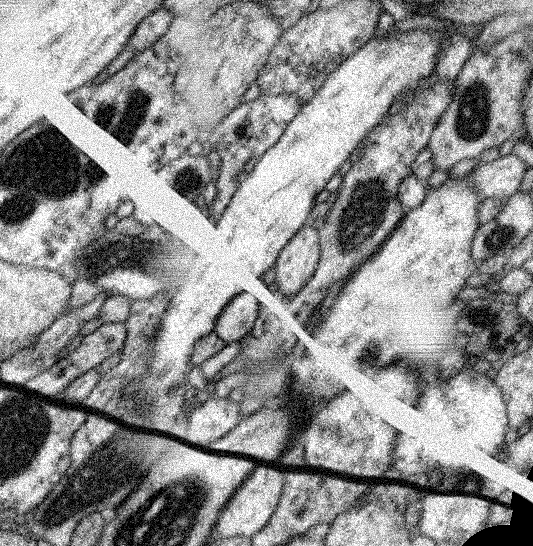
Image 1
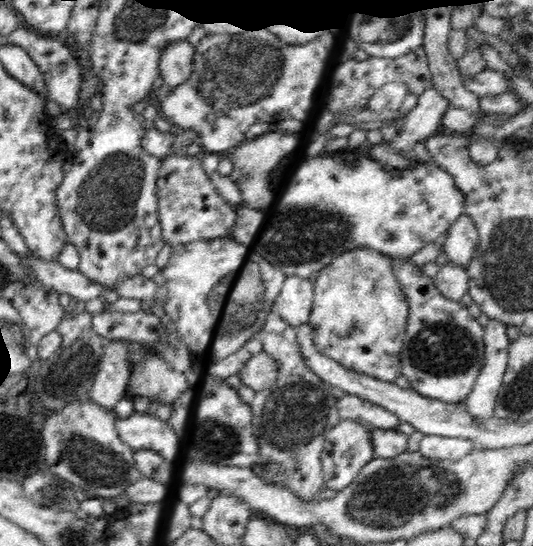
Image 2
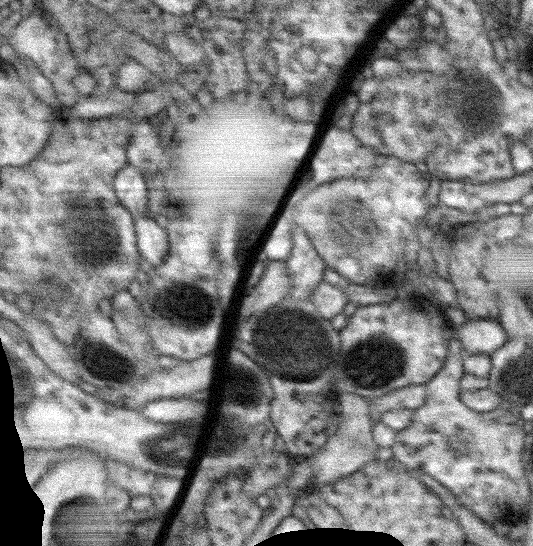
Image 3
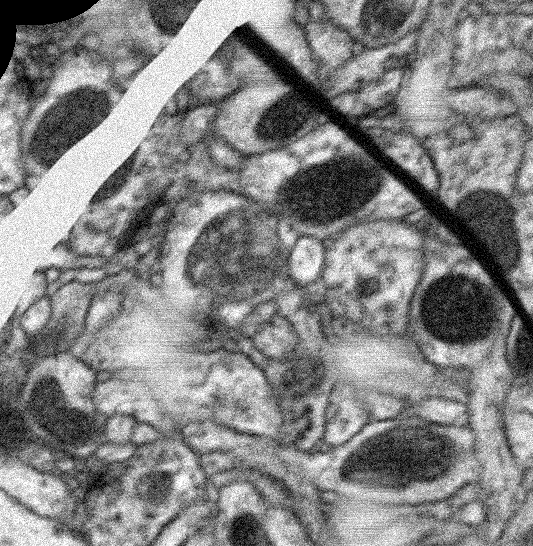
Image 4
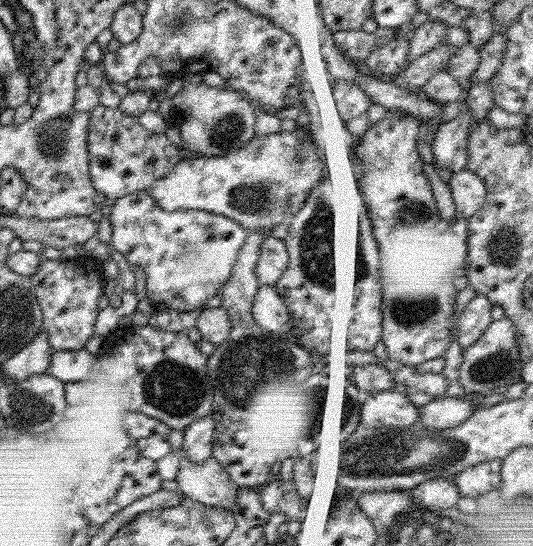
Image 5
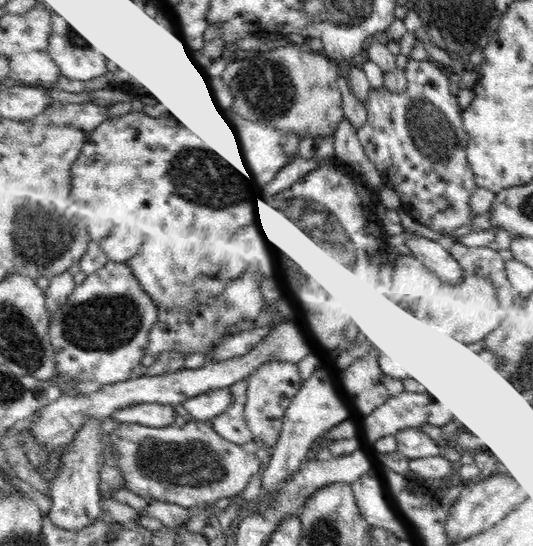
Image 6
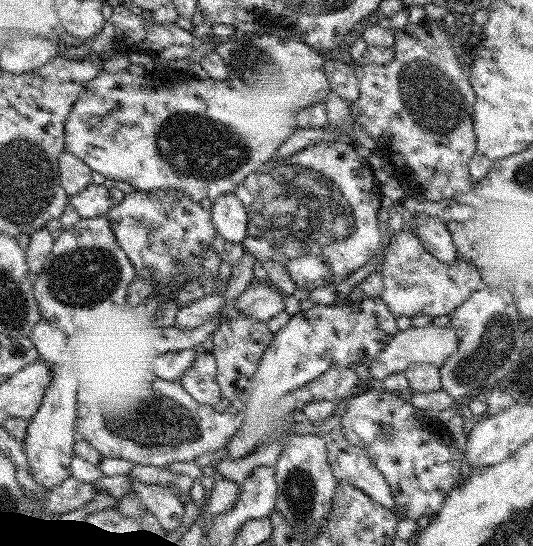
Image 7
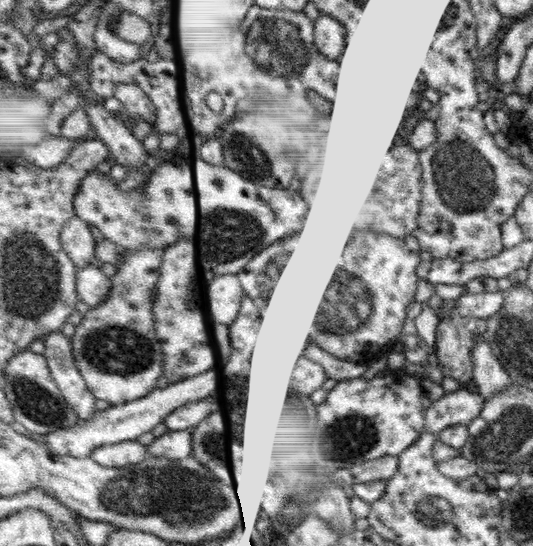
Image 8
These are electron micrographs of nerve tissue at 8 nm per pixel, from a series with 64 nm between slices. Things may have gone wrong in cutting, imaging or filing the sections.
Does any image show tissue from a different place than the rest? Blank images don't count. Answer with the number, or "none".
1

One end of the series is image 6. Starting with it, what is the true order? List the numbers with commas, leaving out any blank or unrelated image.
6, 7, 4, 2, 8, 3, 5

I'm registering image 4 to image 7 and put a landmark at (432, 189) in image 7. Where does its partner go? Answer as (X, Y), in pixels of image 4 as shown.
(108, 248)

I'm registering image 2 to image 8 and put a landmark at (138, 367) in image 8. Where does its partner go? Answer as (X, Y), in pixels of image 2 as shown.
(422, 366)

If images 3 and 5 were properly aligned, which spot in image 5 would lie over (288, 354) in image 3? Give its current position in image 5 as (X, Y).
(261, 381)

